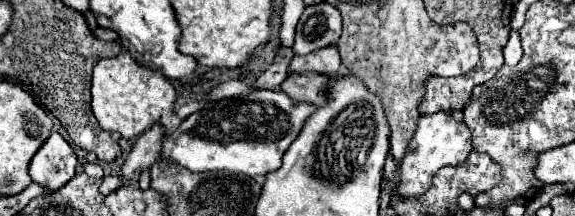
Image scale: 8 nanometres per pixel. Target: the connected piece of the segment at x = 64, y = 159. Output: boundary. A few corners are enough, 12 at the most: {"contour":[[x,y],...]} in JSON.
{"contour":[[52,133],[34,155],[30,175],[56,191],[76,175],[78,159]]}

